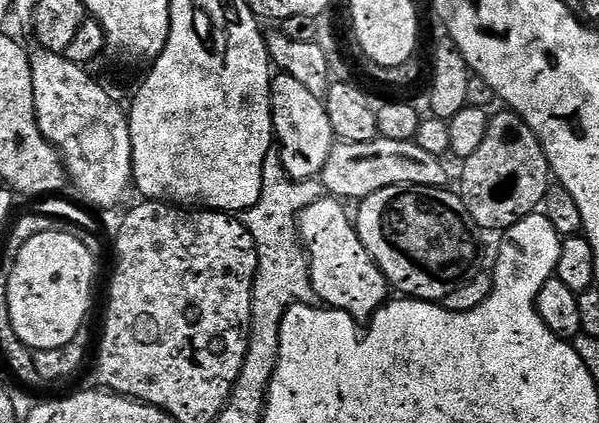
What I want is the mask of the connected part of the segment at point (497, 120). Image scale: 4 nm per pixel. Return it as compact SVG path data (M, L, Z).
M503 108L500 111L500 114L490 115L491 123L485 132L485 141L477 148L477 152L462 159L463 171L459 174L459 186L457 185L457 193L463 199L469 216L473 216L476 227L483 232L508 230L513 224L536 213L542 207L548 188L553 184L551 166L533 128L529 128L529 124L525 124L525 120L521 120L521 116L512 110Z

